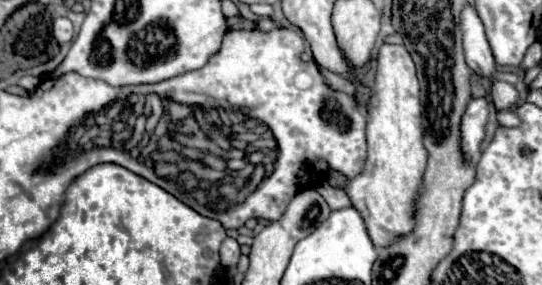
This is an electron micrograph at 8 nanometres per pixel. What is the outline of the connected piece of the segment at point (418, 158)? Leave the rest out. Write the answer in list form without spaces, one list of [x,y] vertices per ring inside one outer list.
[[[385,43],[377,53],[377,77],[367,111],[367,165],[365,171],[345,187],[353,207],[363,215],[375,247],[389,247],[413,231],[413,205],[417,205],[417,193],[421,193],[421,181],[429,157],[423,145],[423,111],[423,104],[419,101],[419,79],[409,51],[403,45]]]

